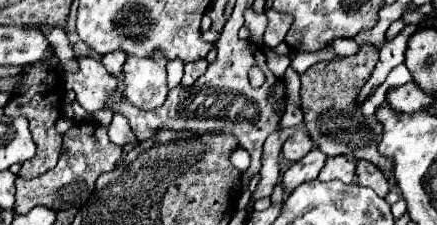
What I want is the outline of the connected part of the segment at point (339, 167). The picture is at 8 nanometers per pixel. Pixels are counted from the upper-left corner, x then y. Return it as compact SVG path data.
M335 156L329 158L325 168L319 174L321 182L329 182L329 180L341 180L345 184L353 184L355 180L355 160L347 158L347 156Z

